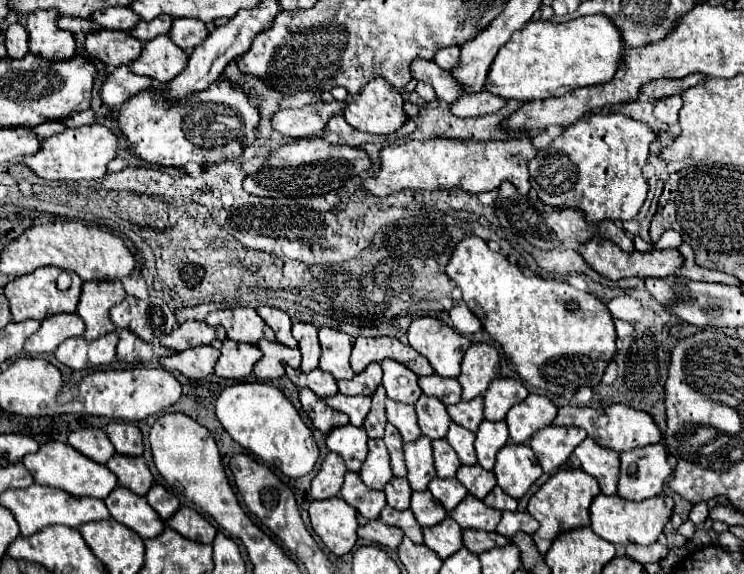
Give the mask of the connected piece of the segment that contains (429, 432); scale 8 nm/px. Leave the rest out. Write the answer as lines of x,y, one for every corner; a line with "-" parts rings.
421,395
419,401
415,403
417,417
419,417
419,427
423,435
429,439
443,439
447,435
447,429
451,425
451,417
445,411
445,405
429,395

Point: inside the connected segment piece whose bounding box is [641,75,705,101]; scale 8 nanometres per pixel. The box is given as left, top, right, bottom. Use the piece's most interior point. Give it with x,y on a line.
661,88

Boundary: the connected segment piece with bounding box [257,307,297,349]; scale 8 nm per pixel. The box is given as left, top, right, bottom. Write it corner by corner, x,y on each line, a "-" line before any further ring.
259,307
257,309
259,317
275,331
275,337
279,343
295,349
297,347
297,341
295,337
291,335
291,319
285,311
281,309
275,309
275,307

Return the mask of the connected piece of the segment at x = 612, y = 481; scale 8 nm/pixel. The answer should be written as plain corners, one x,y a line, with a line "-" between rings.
589,437
575,449
575,457
581,463
581,469
599,481
603,495
617,493
619,481
619,453
609,451

